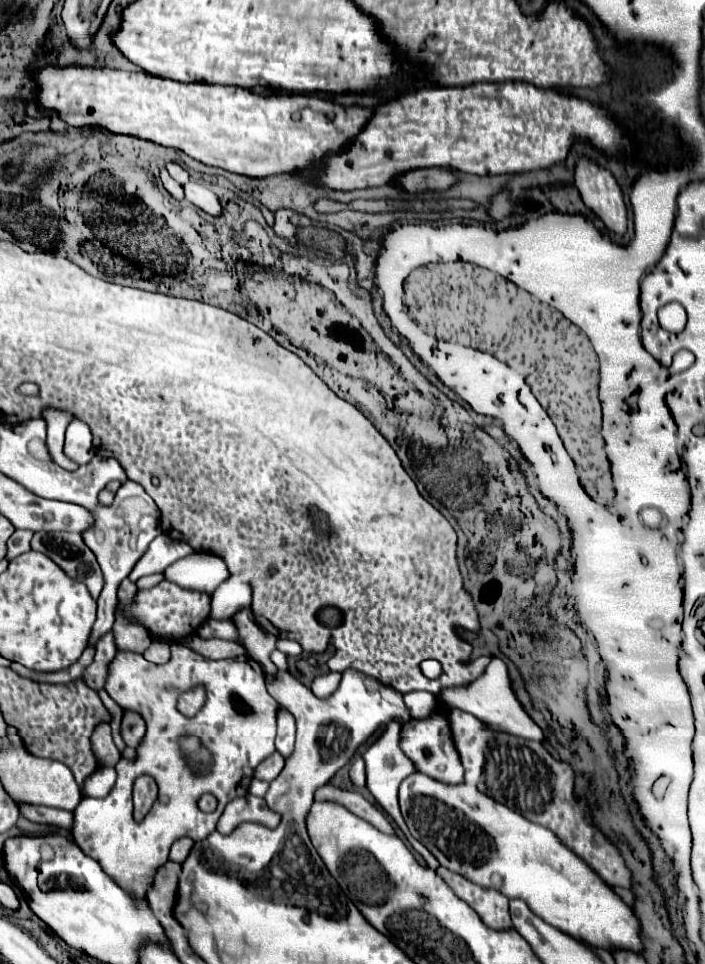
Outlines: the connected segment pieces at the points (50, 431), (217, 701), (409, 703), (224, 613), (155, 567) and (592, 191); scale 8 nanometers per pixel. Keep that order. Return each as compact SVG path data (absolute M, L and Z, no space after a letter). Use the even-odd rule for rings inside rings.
M43 410L41 418L47 424L47 446L49 446L49 454L51 458L67 470L77 470L79 464L71 462L65 454L63 454L63 434L65 434L67 425L72 420L71 416L63 410Z
M181 644L171 646L171 660L165 666L149 664L143 654L117 652L104 688L121 708L135 710L145 718L147 734L141 740L133 762L121 758L115 764L117 782L111 794L101 800L85 798L79 802L73 812L75 826L71 828L71 834L79 848L97 860L103 872L123 886L123 890L143 894L145 898L155 870L167 862L171 844L183 836L197 842L211 834L225 804L237 796L237 784L243 776L247 792L247 784L251 782L257 764L275 752L275 720L279 704L265 688L261 666L249 656L241 660L211 660ZM191 686L203 686L207 700L195 718L185 718L177 712L175 702L179 694ZM233 696L243 700L247 708L235 708ZM183 736L199 738L201 746L211 752L211 764L199 768L191 766L179 746L179 738ZM141 774L149 774L157 782L159 796L147 816L141 822L135 822L131 790L135 778ZM207 792L217 798L217 810L213 814L205 814L197 808L199 796Z
M413 691L403 696L405 705L414 719L427 718L437 708L436 696L425 691Z
M231 576L213 594L211 618L225 620L243 608L251 608L251 584L241 576Z
M159 534L147 548L147 552L141 556L141 560L135 564L133 572L129 574L131 582L137 582L141 576L163 572L169 564L175 560L193 554L193 548L187 542L179 542L169 538L167 534Z
M581 156L575 162L575 186L583 202L601 216L603 224L623 234L627 230L627 208L613 174L597 162Z

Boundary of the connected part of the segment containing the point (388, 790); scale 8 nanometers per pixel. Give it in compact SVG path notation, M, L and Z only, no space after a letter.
M389 722L389 724L381 730L381 734L377 736L377 740L363 752L363 760L365 760L365 776L367 776L367 788L369 788L369 792L375 796L375 800L379 802L379 806L397 822L397 826L399 826L399 828L403 830L403 834L407 836L409 844L425 858L427 866L429 866L431 870L435 870L435 868L439 866L439 862L435 860L435 856L433 856L419 840L415 840L415 838L409 834L409 830L407 830L407 826L405 826L405 820L403 820L403 816L401 816L401 812L399 812L399 804L397 804L397 788L399 788L401 780L405 780L409 774L415 772L413 762L411 762L411 760L401 752L401 748L399 748L399 722Z

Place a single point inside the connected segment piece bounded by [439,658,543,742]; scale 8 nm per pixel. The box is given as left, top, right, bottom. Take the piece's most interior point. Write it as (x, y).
(490, 697)

